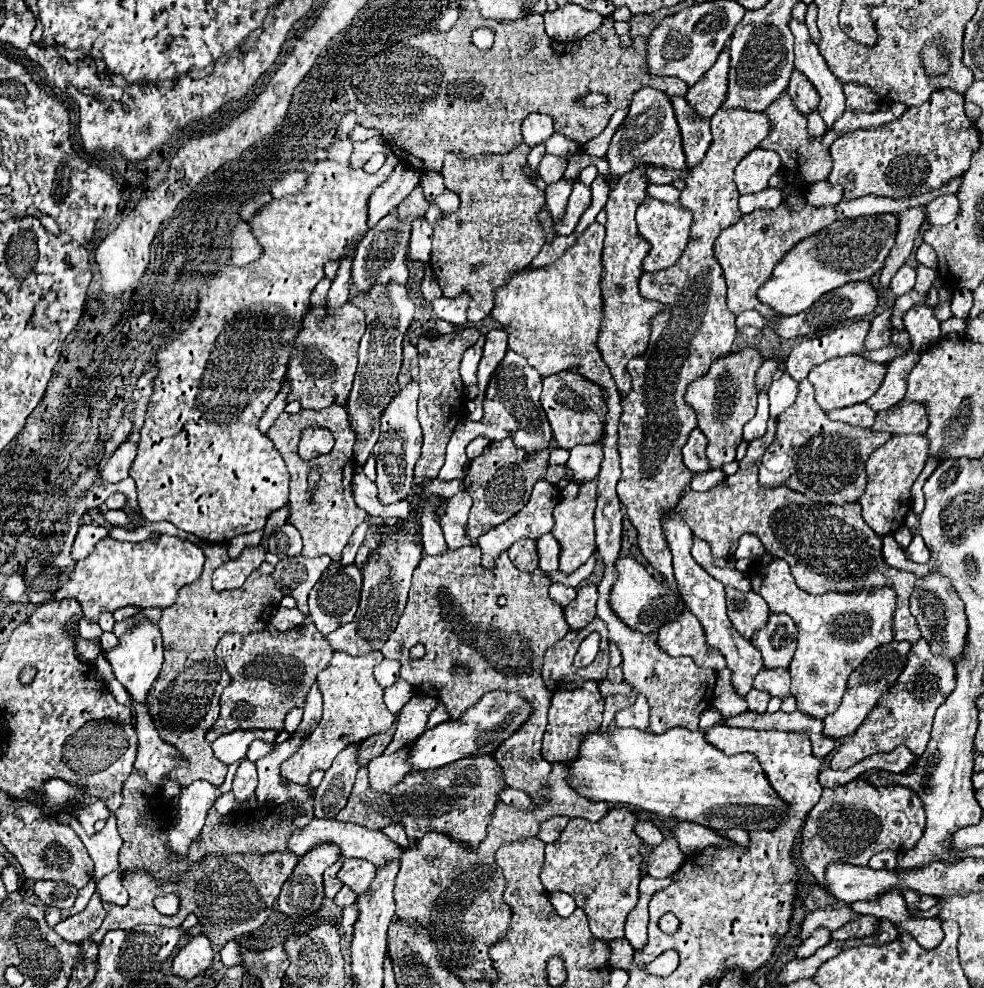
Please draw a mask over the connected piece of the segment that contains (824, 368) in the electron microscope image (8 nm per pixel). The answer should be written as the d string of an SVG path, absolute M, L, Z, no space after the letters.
M846 355L846 357L830 359L822 365L816 365L810 371L808 379L816 389L816 403L824 411L832 411L832 409L842 409L842 407L868 401L878 391L884 375L886 375L886 367L882 363L874 363L860 355Z

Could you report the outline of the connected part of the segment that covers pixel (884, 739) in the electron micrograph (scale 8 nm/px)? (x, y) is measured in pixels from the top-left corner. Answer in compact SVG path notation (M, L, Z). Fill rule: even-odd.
M924 639L912 643L906 667L900 673L896 685L892 685L892 689L880 697L876 709L868 713L868 721L864 721L864 725L860 725L860 729L856 729L852 737L844 739L844 743L834 751L830 767L848 769L860 763L864 757L874 753L890 753L898 745L906 745L914 755L922 755L930 741L934 713L938 705L944 703L946 697L954 691L954 679L954 665L948 661L948 657L936 657Z

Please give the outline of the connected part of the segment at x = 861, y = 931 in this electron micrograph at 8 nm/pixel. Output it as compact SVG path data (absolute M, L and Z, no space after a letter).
M860 915L856 921L844 925L840 931L831 933L832 940L844 941L856 939L856 937L866 937L878 929L878 919L872 915Z

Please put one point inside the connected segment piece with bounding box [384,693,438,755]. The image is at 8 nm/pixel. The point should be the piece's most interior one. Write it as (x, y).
(411, 722)

